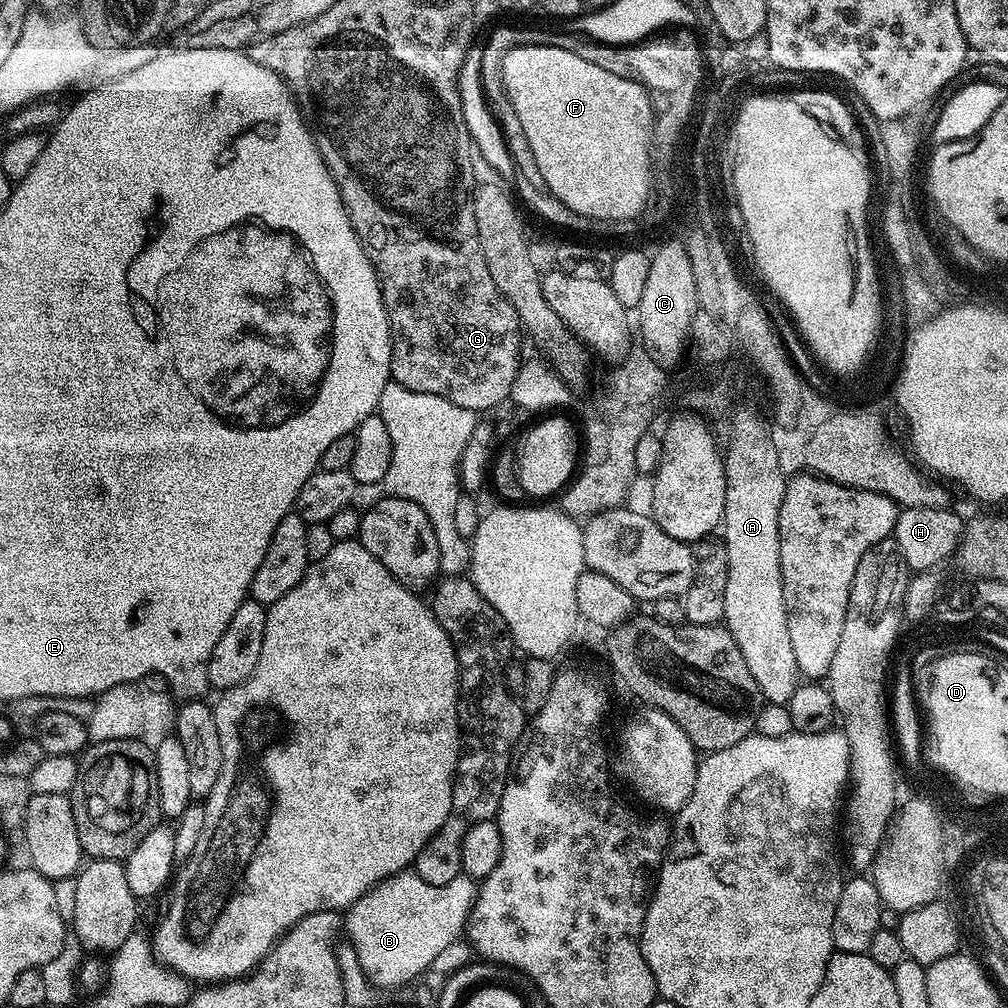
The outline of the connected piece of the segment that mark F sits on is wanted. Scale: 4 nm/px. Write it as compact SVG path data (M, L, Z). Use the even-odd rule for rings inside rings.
M539 44L538 46L522 46L510 50L502 62L502 78L506 86L506 94L509 95L514 109L519 118L522 118L522 130L526 130L527 141L534 152L534 159L538 164L538 170L545 178L549 193L555 196L560 203L571 212L576 212L582 218L588 216L592 220L608 220L615 222L620 216L628 216L640 208L645 196L646 185L646 141L648 141L649 129L652 126L652 97L643 84L636 80L627 80L618 74L614 74L609 68L594 66L594 62L586 62L586 58L578 58L570 50L562 50L554 46Z

